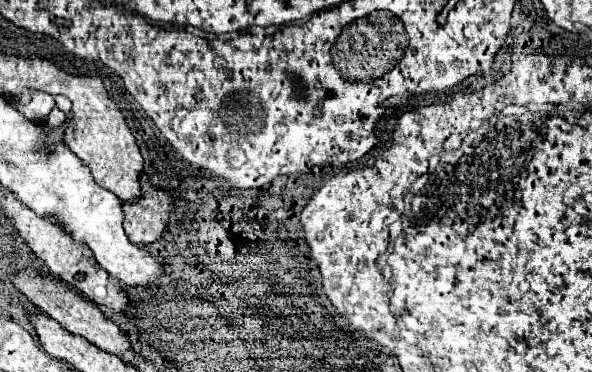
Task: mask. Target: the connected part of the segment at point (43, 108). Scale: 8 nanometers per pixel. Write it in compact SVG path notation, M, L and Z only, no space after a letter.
M36 92L34 98L30 100L30 104L16 104L16 108L22 110L30 120L46 118L55 106L56 103L53 96L42 94L42 92Z

